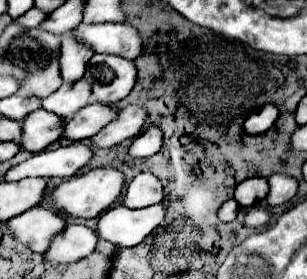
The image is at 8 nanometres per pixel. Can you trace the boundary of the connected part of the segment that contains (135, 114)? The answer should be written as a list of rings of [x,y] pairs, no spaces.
[[[127,106],[117,114],[117,118],[113,122],[109,122],[101,132],[97,132],[91,138],[91,142],[97,148],[117,146],[123,140],[137,136],[143,122],[145,122],[145,110],[141,106]]]

